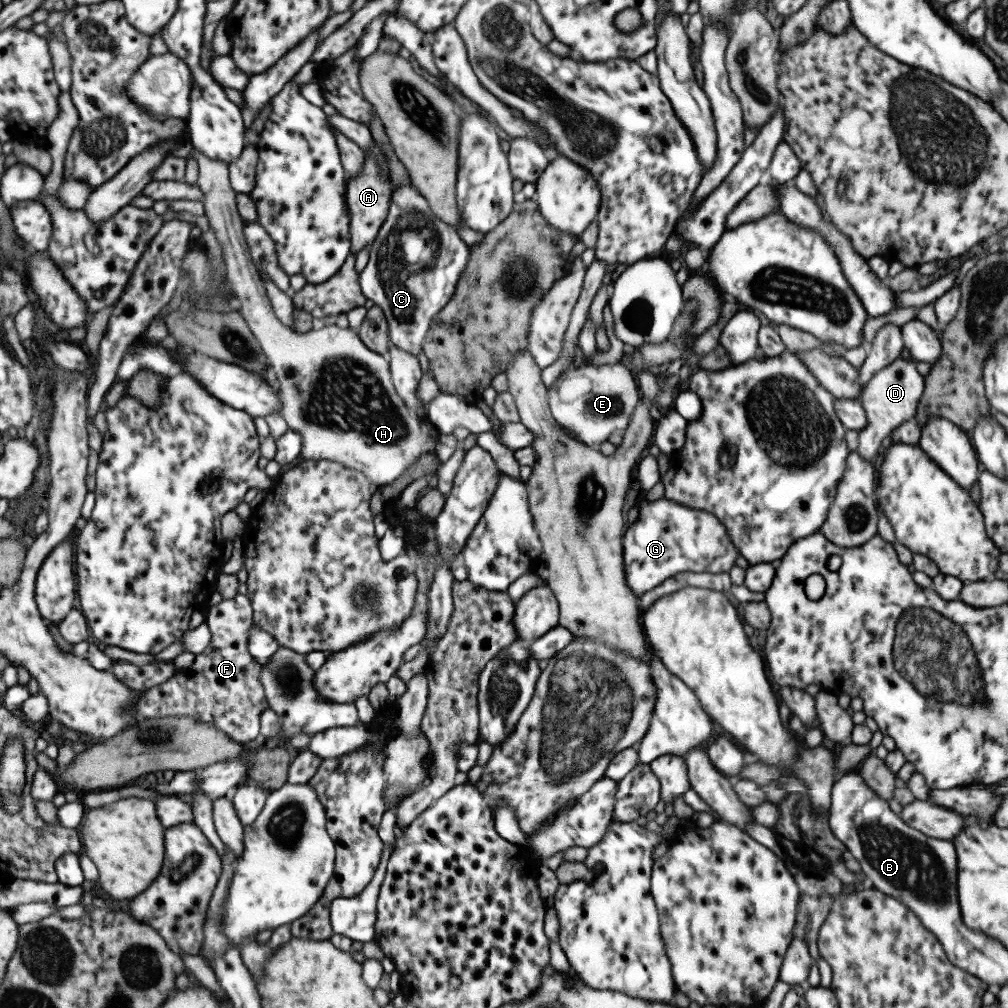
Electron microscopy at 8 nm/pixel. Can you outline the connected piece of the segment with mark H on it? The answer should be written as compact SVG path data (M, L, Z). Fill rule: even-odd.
M194 150L190 156L194 157L198 161L197 186L198 189L204 193L204 199L206 199L204 200L204 211L206 218L208 218L208 222L210 223L212 231L214 231L214 235L216 235L216 239L218 239L218 243L222 245L222 258L225 264L226 278L229 282L231 292L238 298L238 312L240 315L242 315L242 317L244 317L249 329L256 337L256 340L260 343L264 354L266 354L271 362L272 369L275 371L275 375L277 376L279 382L279 399L281 400L281 409L279 412L285 418L288 428L296 432L296 434L300 433L300 436L303 438L302 451L300 453L301 460L333 460L334 462L343 464L346 466L346 468L352 468L360 471L370 482L376 484L377 486L391 485L394 480L400 478L400 476L404 474L405 470L408 470L408 467L411 464L414 464L418 460L418 457L421 454L424 454L424 452L436 452L437 438L434 437L434 431L432 431L432 427L429 427L427 424L424 425L420 418L418 418L418 416L416 416L416 414L410 408L408 408L407 404L404 402L404 399L396 392L394 383L391 379L389 362L387 362L386 358L384 358L384 356L380 353L369 349L359 337L358 332L354 332L354 330L350 329L349 327L340 328L340 326L334 324L322 328L315 326L308 332L302 334L293 331L290 327L287 327L278 320L278 317L276 317L272 311L272 306L270 305L270 300L268 299L265 285L263 284L262 274L254 264L250 249L248 248L248 244L246 244L246 238L244 238L244 232L242 230L243 219L240 217L236 206L237 193L232 189L232 187L230 187L230 182L228 181L229 166L226 165L226 163L220 162L219 160L212 160L197 150Z

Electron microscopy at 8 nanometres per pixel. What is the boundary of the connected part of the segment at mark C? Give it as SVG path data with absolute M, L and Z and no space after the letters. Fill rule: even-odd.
M411 180L405 181L403 186L398 188L394 184L391 185L392 197L388 216L372 242L369 261L358 277L364 297L372 300L374 305L382 310L388 323L392 345L417 356L423 350L425 334L431 327L432 319L452 300L471 250L460 240L456 227L446 224L432 213L429 203L418 193L418 188L412 185ZM414 264L416 272L421 272L420 268L430 268L430 274L415 273L412 268Z

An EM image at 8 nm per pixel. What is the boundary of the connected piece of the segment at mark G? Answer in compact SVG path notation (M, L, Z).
M642 497L637 509L636 521L628 524L623 536L623 561L626 582L638 598L679 572L729 572L740 557L726 527L713 514L682 506L666 497L654 501Z

